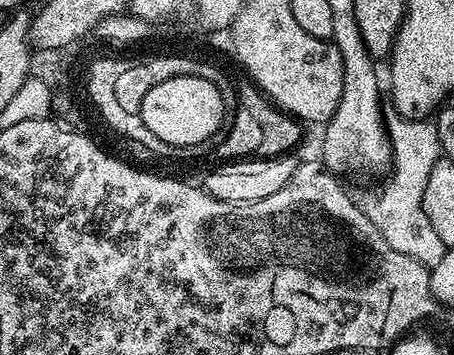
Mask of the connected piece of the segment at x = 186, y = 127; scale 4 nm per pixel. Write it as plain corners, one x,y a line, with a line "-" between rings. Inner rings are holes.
179,76
163,80
163,84
155,84
155,88
143,96
140,116
143,123
155,132
157,142
166,142
173,148
186,148
207,140
217,132
226,121
227,111
219,88
215,88
211,80

